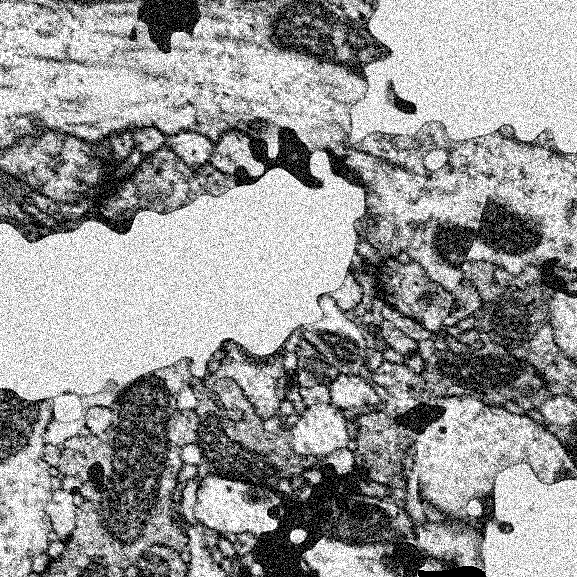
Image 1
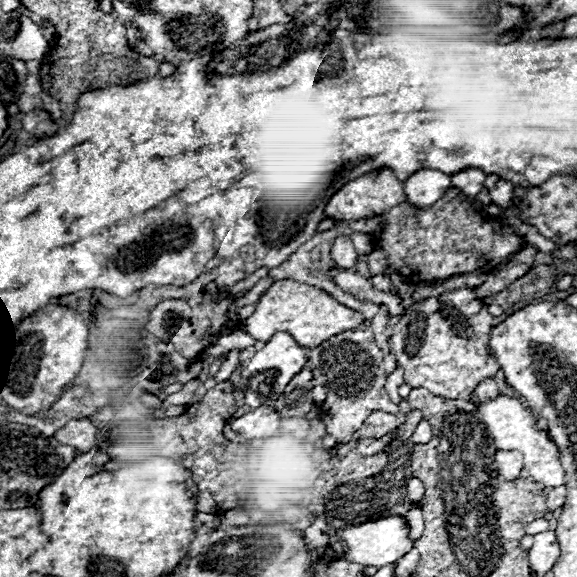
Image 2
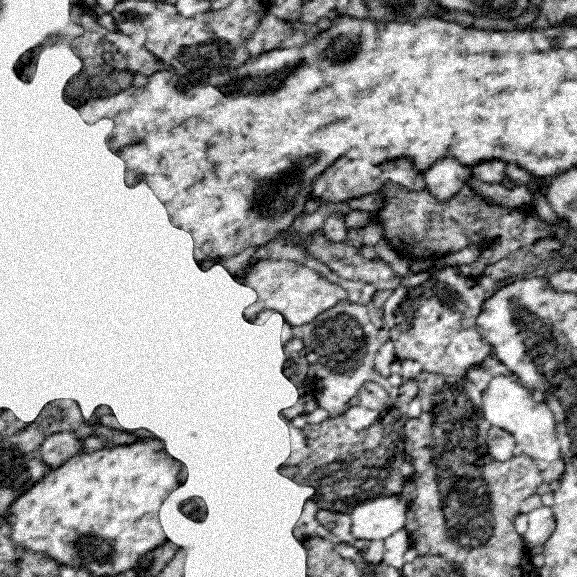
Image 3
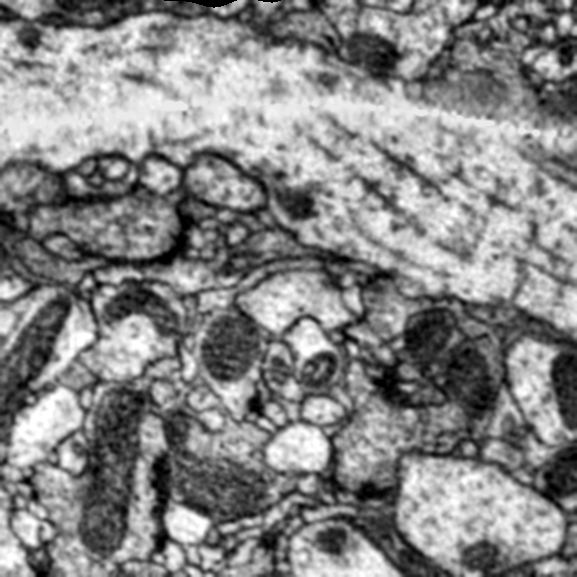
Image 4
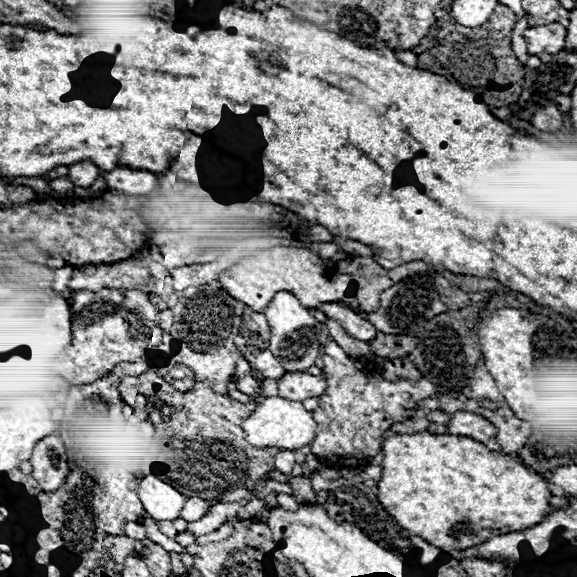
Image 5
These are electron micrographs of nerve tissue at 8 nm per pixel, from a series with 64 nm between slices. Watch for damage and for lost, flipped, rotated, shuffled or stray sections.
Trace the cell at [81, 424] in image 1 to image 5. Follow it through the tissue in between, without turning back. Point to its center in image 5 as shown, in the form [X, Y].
[10, 435]

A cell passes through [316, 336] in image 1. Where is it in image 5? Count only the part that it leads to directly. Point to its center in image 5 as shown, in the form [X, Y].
[296, 338]

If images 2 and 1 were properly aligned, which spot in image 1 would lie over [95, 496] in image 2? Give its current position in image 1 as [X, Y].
[518, 437]

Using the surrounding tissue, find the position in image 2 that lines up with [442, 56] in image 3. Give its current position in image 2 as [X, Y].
[418, 68]

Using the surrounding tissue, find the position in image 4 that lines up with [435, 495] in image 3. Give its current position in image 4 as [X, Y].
[135, 501]

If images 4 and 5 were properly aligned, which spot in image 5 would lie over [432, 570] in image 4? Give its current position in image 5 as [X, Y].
[411, 542]

